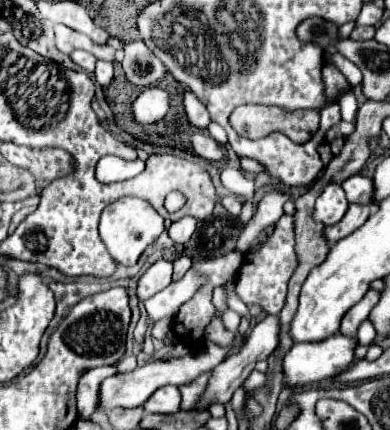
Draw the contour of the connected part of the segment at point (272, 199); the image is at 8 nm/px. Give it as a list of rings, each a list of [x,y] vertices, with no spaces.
[[[270,192],[266,194],[260,204],[258,204],[258,210],[254,214],[254,218],[246,224],[244,232],[240,234],[238,238],[238,250],[244,254],[250,246],[250,242],[268,226],[268,224],[274,224],[280,216],[282,216],[282,204],[288,200],[286,194],[280,194],[280,192]]]

